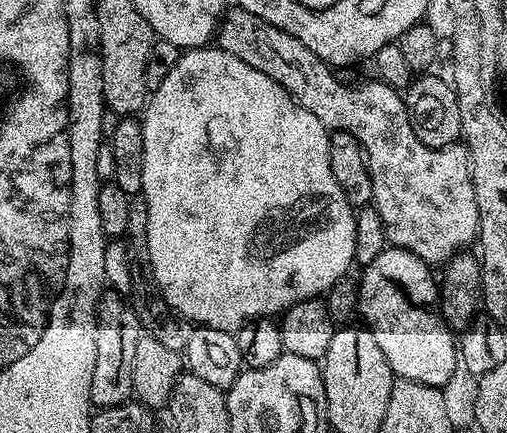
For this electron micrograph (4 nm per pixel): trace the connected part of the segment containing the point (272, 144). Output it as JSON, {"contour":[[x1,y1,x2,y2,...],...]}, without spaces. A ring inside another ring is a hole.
{"contour":[[204,46,184,51,177,66,165,74,165,82,150,93,141,116,145,154,143,155,142,197,147,201,146,263,155,277,155,286,174,312,195,326,238,332,248,320,271,318,282,314,297,302,314,300,327,294,348,275,356,263,354,234,356,209,345,198,333,170,329,167,329,130,309,110,302,108,269,74,253,70,233,54,218,46]]}

